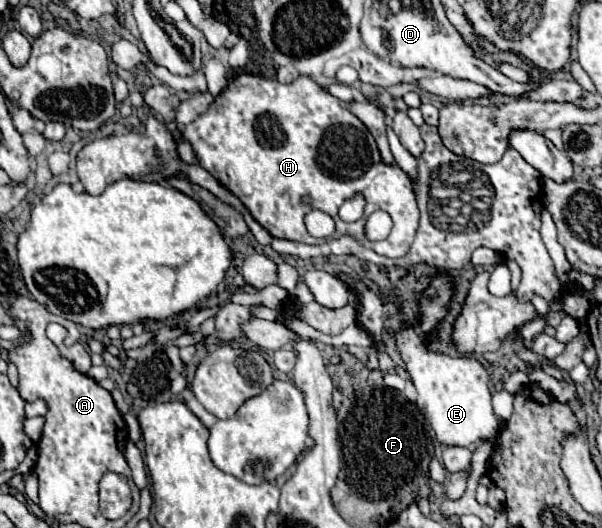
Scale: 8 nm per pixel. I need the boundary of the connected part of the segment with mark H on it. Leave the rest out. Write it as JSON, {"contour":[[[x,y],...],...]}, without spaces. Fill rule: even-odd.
{"contour":[[[239,75],[227,85],[225,91],[221,91],[221,95],[215,97],[207,113],[199,115],[191,125],[181,129],[181,135],[193,147],[199,165],[207,169],[235,197],[239,197],[241,203],[251,209],[253,219],[263,225],[273,237],[301,243],[323,243],[323,239],[313,239],[303,223],[305,213],[315,207],[333,217],[337,225],[333,237],[351,233],[361,239],[361,245],[367,245],[369,249],[385,257],[403,257],[411,247],[419,223],[419,209],[407,173],[395,165],[383,165],[377,145],[367,127],[349,109],[345,109],[345,105],[337,97],[329,95],[309,77],[299,77],[293,83],[283,85],[279,81],[271,81],[259,75]],[[357,191],[361,191],[367,199],[365,217],[369,217],[377,209],[383,209],[391,215],[393,231],[387,239],[379,243],[365,243],[363,227],[367,219],[361,219],[357,223],[345,223],[339,219],[337,209]],[[305,195],[311,197],[311,203],[307,205],[303,203]]]}

